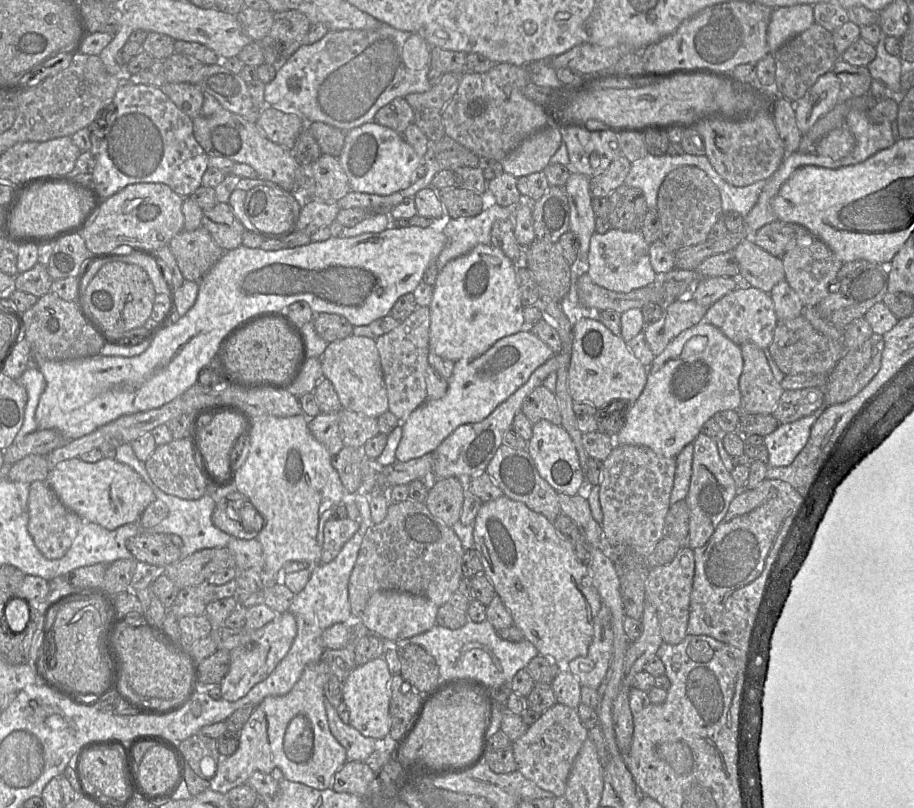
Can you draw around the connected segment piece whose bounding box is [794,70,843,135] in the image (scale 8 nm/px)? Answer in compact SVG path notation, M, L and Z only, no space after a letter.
M831 70L821 75L805 95L794 103L796 123L801 135L842 100L843 85Z

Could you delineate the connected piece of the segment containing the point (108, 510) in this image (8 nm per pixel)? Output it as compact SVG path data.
M78 457L62 461L50 470L46 483L55 492L59 500L83 521L96 523L108 530L138 522L147 506L157 499L151 487L134 469L112 458L103 458L93 463L85 462Z

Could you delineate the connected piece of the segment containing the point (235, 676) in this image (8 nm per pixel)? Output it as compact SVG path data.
M290 612L277 614L275 619L263 627L246 631L239 645L230 651L230 668L220 683L221 695L224 700L234 702L245 696L257 683L265 680L275 669L278 663L286 656L297 635L297 623Z

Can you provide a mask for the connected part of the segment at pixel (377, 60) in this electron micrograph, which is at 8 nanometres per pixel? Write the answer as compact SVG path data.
M386 23L375 30L328 31L319 41L300 46L278 67L275 78L265 84L265 103L267 107L299 116L306 124L323 122L350 131L374 121L376 113L395 98L429 91L430 68L431 46L418 33L398 30Z

